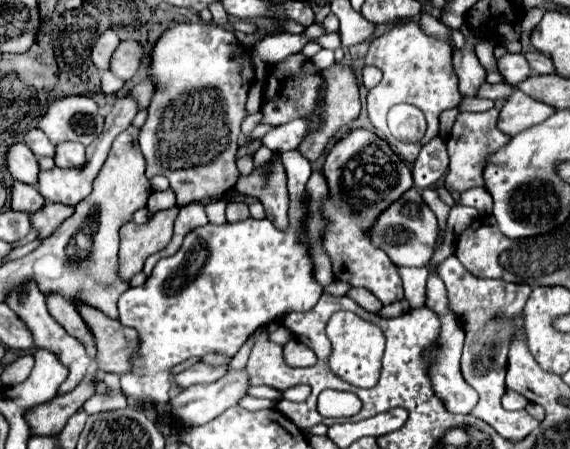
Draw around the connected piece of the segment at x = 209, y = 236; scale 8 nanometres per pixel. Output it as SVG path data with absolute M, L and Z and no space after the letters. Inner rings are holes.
M289 150L279 155L287 175L289 194L289 228L275 230L271 222L263 220L243 220L235 224L207 224L189 232L177 254L163 258L155 264L151 276L143 286L129 288L119 298L119 320L123 326L133 326L139 332L141 348L139 358L135 358L131 374L121 376L121 388L127 396L129 406L159 406L169 398L171 388L171 368L185 362L191 356L205 356L207 352L223 352L227 356L237 354L243 342L261 326L269 324L275 316L283 312L307 312L319 300L323 288L313 278L313 264L303 242L299 242L303 226L303 190L311 176L311 164L299 158L297 150Z

